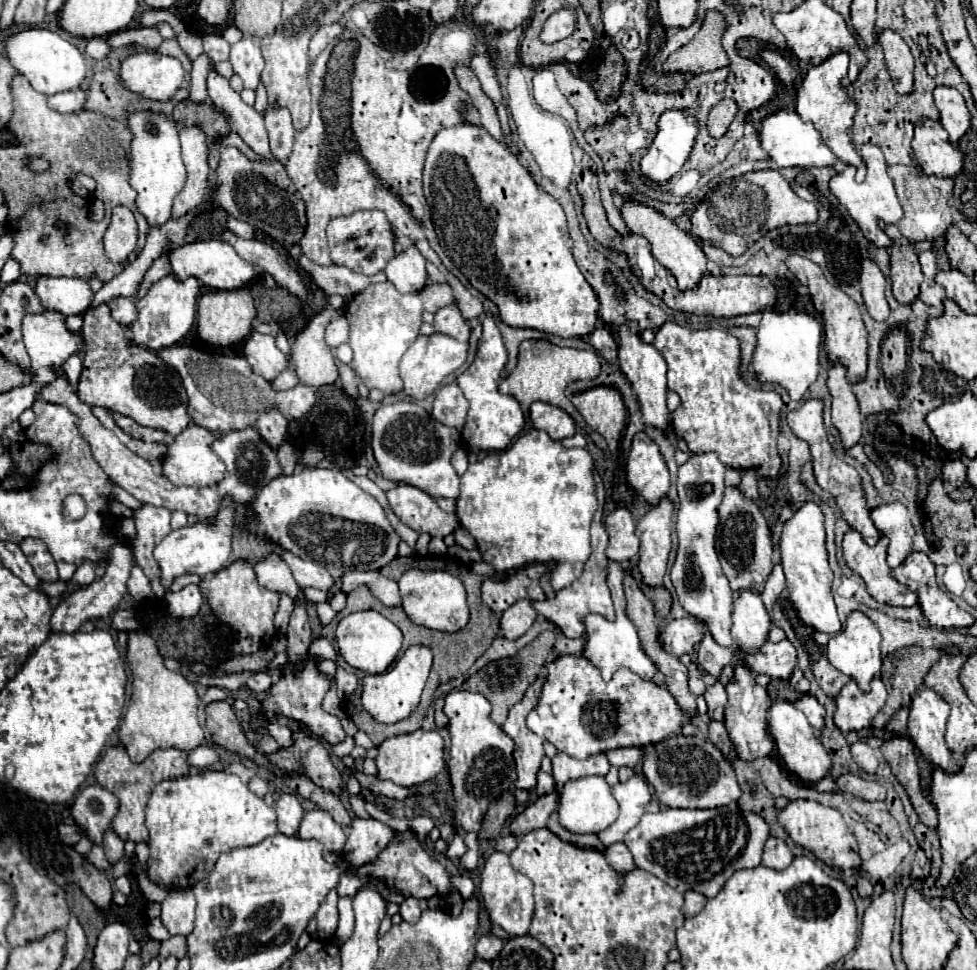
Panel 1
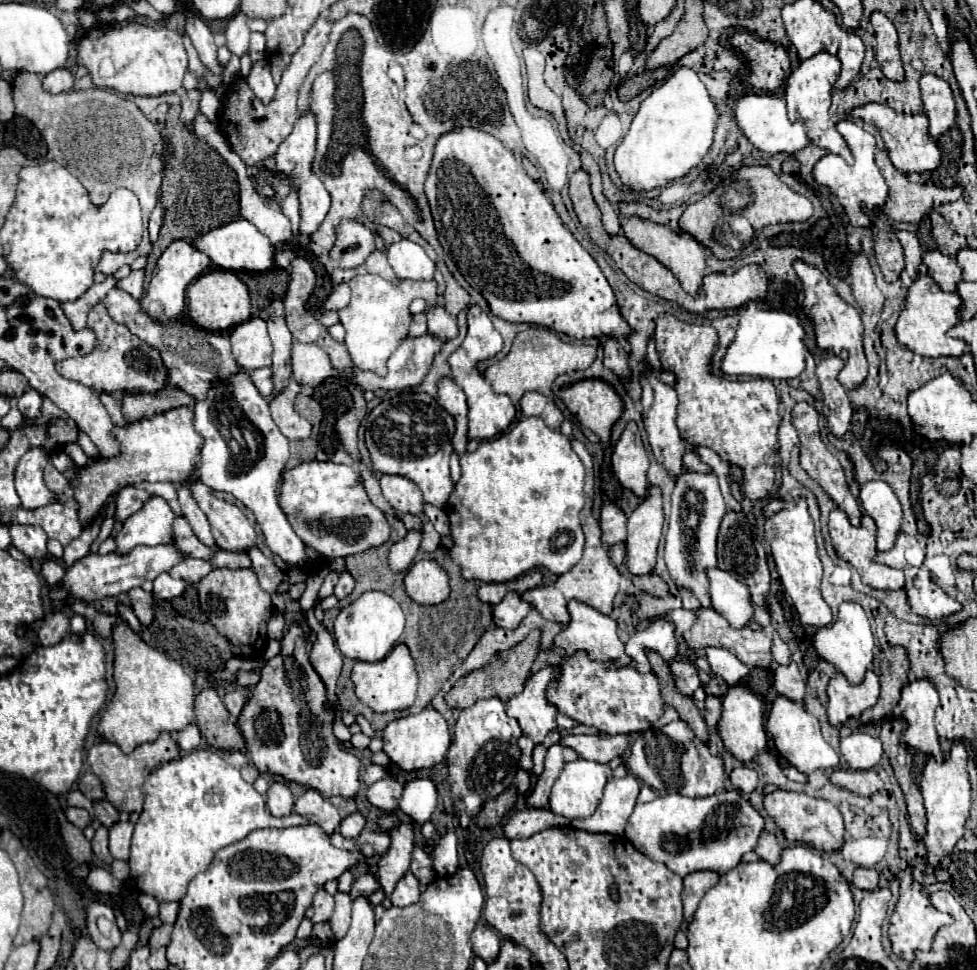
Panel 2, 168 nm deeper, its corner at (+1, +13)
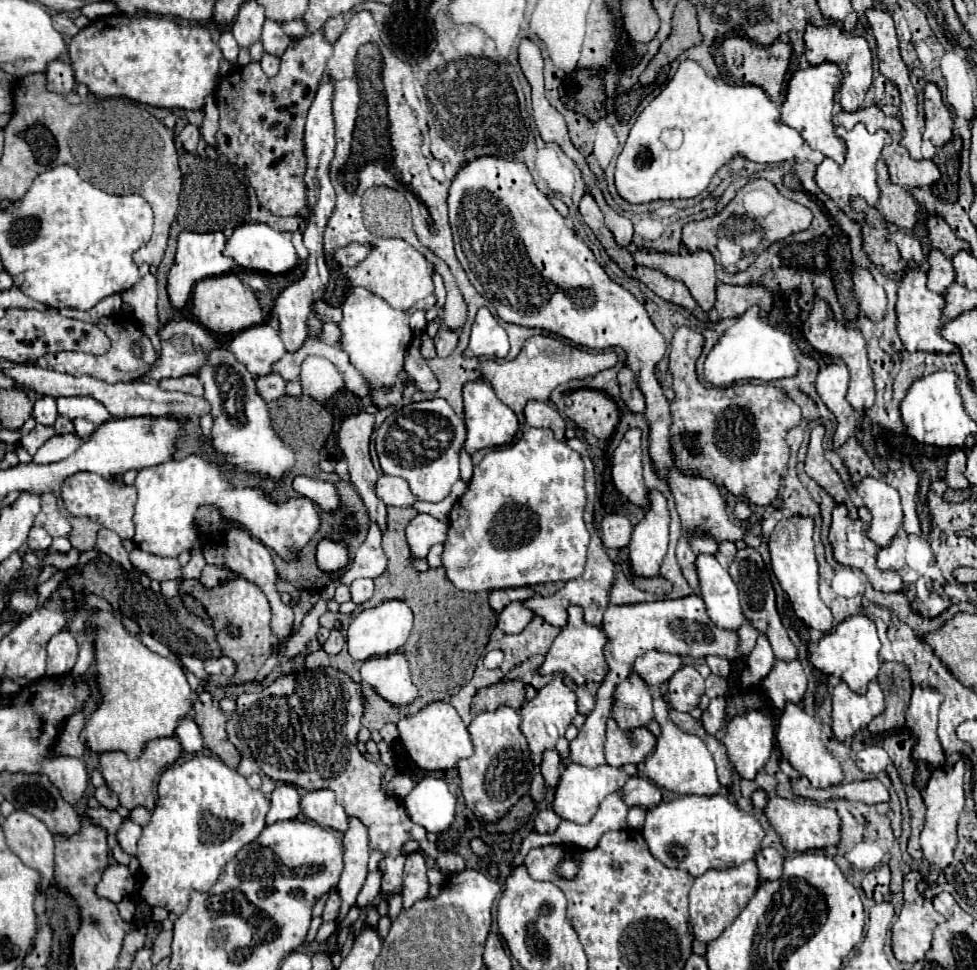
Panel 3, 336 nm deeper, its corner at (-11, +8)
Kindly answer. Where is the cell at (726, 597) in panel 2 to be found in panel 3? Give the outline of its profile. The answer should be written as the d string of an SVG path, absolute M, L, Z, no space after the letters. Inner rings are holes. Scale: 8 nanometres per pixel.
M699 553L695 559L699 577L699 597L705 601L705 609L717 627L735 631L745 623L745 615L739 603L739 591L729 577L727 569L719 565L713 555Z

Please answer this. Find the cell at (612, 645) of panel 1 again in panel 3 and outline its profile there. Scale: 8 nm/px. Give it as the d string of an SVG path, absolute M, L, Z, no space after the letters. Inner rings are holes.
M571 605L567 609L567 625L561 627L561 633L555 637L553 645L549 647L549 653L545 655L545 661L539 667L541 675L549 675L549 673L565 673L569 679L573 679L577 685L585 685L587 681L595 681L601 683L607 675L607 663L603 659L603 647L607 637L603 635L603 631L599 627L587 625L583 621L583 609L577 605Z

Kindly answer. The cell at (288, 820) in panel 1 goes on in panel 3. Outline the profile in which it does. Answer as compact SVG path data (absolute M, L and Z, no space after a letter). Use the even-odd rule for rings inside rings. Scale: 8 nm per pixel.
M279 785L271 793L271 809L267 813L267 823L283 821L283 819L295 819L301 813L299 807L299 793L295 785Z

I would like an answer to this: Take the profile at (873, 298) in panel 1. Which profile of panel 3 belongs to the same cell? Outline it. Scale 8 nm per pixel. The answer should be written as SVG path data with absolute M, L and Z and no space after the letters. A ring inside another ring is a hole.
M853 269L853 293L859 303L861 313L871 321L881 321L887 309L887 295L881 285L875 283L867 269Z

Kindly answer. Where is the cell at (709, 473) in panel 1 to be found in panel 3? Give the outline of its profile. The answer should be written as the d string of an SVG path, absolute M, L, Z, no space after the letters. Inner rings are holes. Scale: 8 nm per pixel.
M703 535L703 537L693 537L693 539L691 539L691 549L693 549L693 553L709 553L709 555L713 555L713 553L719 549L719 543L713 541L713 539L707 537L707 535Z

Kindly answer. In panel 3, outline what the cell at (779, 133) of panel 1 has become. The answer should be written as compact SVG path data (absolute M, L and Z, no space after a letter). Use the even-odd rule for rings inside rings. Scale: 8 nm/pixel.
M681 61L679 63L679 67L677 67L677 71L675 71L675 75L673 75L673 79L665 85L665 89L641 111L641 115L637 117L637 121L635 121L635 125L631 127L631 131L629 131L629 137L627 137L627 141L625 141L625 147L623 147L623 151L621 151L621 155L619 155L619 159L617 159L617 169L615 169L615 187L617 187L617 193L619 193L619 197L623 199L623 201L627 201L627 203L649 203L649 201L657 201L657 199L693 199L693 197L697 197L699 193L703 193L707 187L709 187L709 181L711 181L711 177L729 161L729 159L733 159L733 157L737 157L737 155L741 155L741 157L745 157L745 159L749 159L749 161L753 161L753 163L781 163L781 161L787 161L787 159L793 159L795 157L795 151L803 145L803 139L801 139L801 135L795 131L795 129L791 129L791 127L787 127L787 125L783 125L781 121L779 121L779 107L765 95L765 91L761 89L761 87L755 87L755 85L735 85L735 83L727 83L727 81L723 81L723 79L713 79L713 77L709 77L695 61Z

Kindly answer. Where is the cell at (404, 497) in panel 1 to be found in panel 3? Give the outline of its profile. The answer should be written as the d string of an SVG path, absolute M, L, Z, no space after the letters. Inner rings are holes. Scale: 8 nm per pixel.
M379 475L375 493L385 505L393 505L393 507L409 507L415 501L407 481L391 475Z

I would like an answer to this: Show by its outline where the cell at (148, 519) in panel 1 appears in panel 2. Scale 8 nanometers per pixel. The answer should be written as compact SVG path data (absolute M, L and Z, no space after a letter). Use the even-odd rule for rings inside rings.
M125 486L121 492L119 492L119 498L117 498L117 512L115 512L115 520L125 520L129 518L131 514L139 512L143 506L145 506L145 500L149 500L151 494L145 492L145 490L137 490L133 486Z

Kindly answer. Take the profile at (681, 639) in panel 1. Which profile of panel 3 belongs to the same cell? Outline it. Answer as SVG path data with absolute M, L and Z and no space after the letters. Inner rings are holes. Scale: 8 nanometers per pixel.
M649 651L643 657L637 657L633 671L649 685L649 687L659 687L669 681L669 677L681 667L681 657L669 655L669 653L659 653L659 651Z

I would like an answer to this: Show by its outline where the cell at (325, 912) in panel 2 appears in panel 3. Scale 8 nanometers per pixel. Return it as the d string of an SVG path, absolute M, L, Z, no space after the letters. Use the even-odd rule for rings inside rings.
M333 889L333 891L329 891L329 899L325 903L325 909L323 909L321 919L323 921L335 921L337 915L339 915L339 907L341 907L341 897L339 897L337 889Z

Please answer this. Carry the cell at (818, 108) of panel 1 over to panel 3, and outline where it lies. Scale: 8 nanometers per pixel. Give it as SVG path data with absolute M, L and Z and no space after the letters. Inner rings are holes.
M823 63L817 67L799 69L787 83L787 97L781 107L781 121L793 129L797 129L803 141L811 147L821 151L825 157L835 159L839 165L845 161L845 143L835 135L835 125L831 123L831 111L835 103L835 93L841 89L843 75L837 65Z

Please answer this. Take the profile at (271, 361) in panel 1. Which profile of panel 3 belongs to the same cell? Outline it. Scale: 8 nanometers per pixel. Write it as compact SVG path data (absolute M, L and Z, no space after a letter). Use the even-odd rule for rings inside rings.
M261 323L237 333L229 343L229 351L249 369L249 373L265 375L271 371L271 365L285 355L285 345L271 325Z

